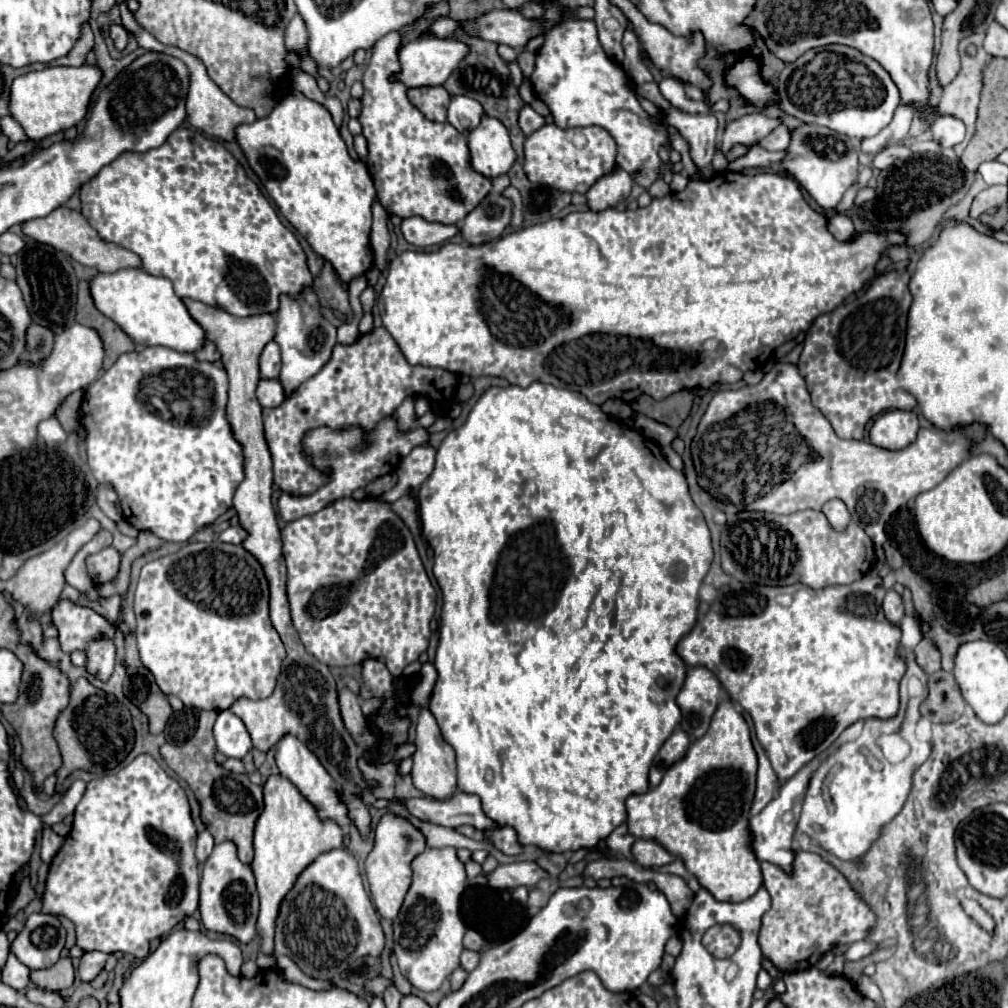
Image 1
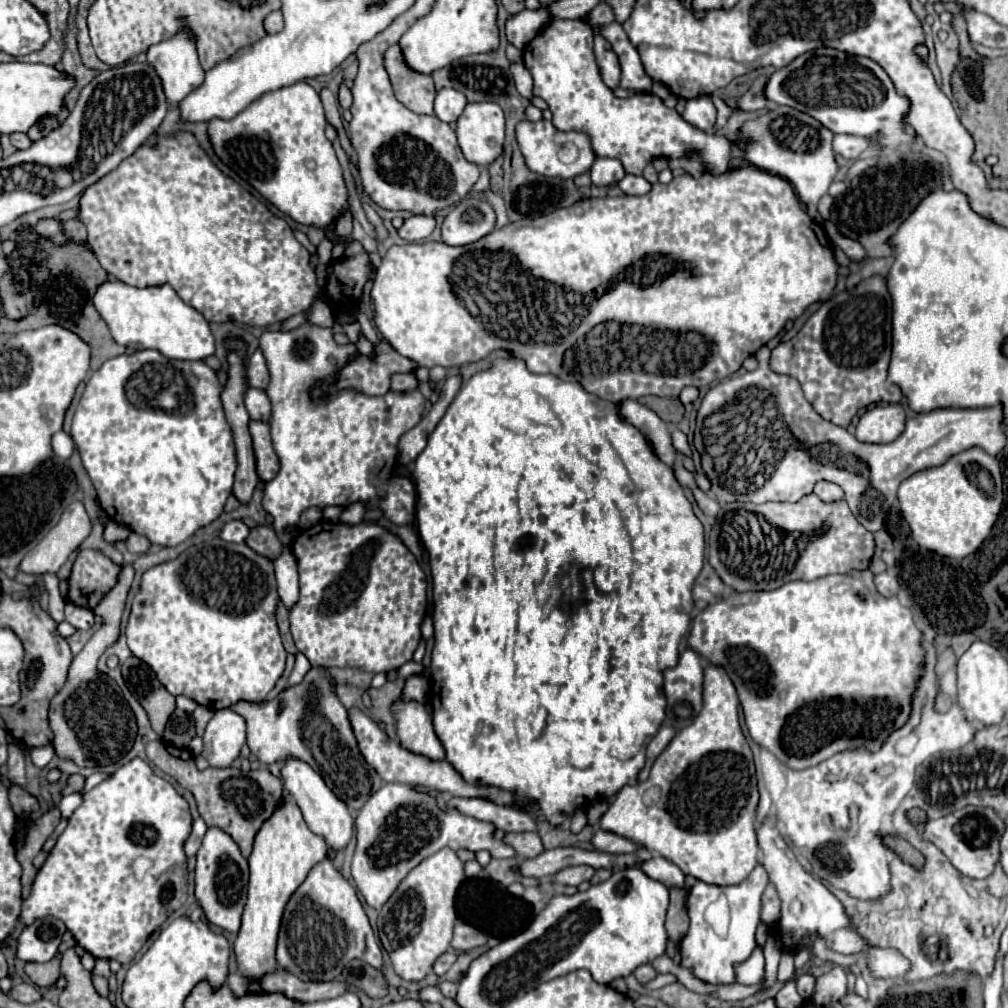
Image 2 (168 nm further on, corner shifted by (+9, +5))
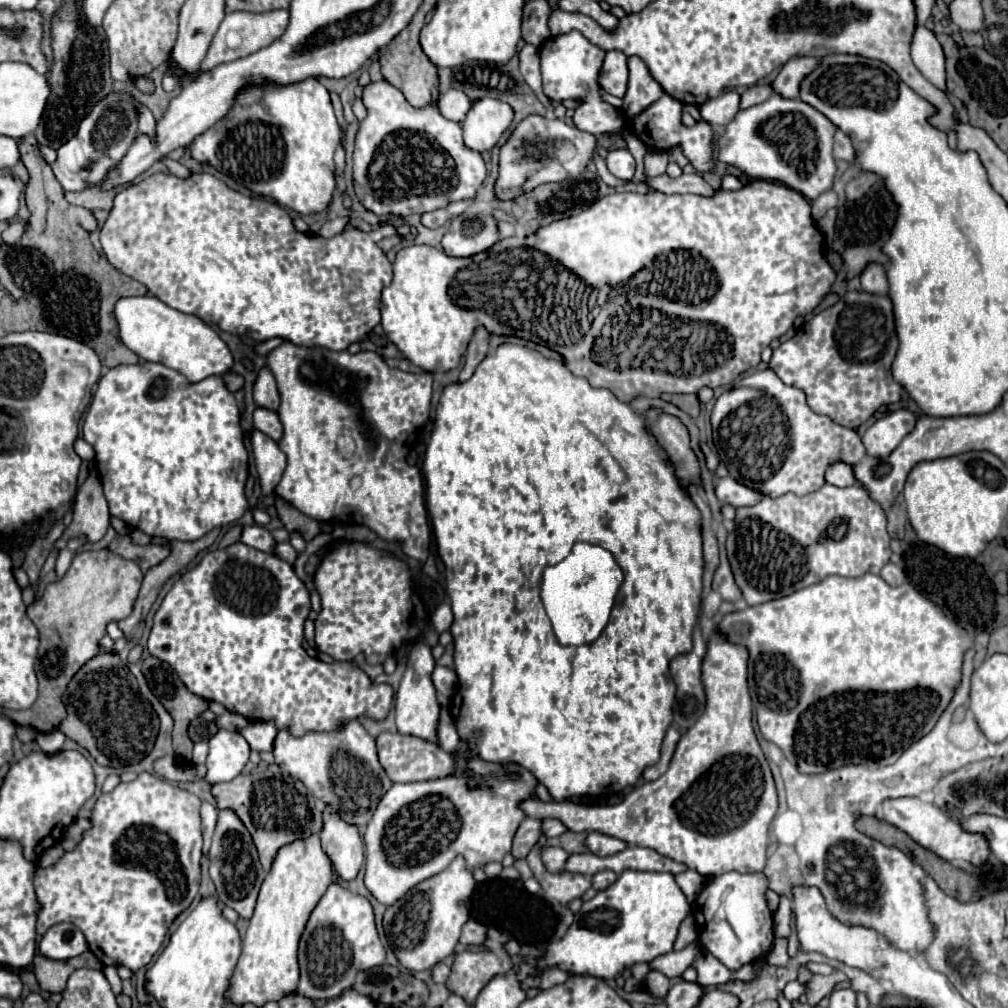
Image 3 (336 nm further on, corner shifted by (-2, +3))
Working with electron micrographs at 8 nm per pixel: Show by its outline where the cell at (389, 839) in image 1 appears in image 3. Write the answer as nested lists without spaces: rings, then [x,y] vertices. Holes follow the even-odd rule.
[[[459,740],[459,746],[451,752],[451,758],[459,768],[457,774],[425,782],[393,784],[381,798],[363,838],[365,886],[381,904],[395,904],[413,886],[445,870],[455,856],[463,856],[467,870],[473,872],[489,862],[501,862],[503,856],[511,852],[513,836],[527,816],[521,810],[521,804],[537,798],[535,788],[539,780],[519,764],[507,762],[501,764],[503,770],[507,774],[517,774],[519,778],[499,780],[477,774],[475,786],[469,786],[475,772],[469,768],[467,760],[475,756],[471,744]]]

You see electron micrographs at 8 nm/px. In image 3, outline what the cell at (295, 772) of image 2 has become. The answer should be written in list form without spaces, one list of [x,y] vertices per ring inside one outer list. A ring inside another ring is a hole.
[[[327,814],[321,832],[321,846],[331,860],[335,874],[345,882],[355,880],[363,864],[365,850],[357,826],[343,822],[339,814]]]

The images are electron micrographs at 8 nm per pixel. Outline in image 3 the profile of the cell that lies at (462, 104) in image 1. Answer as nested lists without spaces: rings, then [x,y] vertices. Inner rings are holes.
[[[461,90],[459,92],[445,92],[439,98],[441,114],[453,122],[463,122],[469,108],[471,108],[471,100],[467,96],[463,96]]]

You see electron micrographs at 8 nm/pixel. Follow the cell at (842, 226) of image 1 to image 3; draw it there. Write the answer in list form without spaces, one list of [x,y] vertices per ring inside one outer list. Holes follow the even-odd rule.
[[[869,264],[861,274],[861,288],[863,288],[863,292],[885,296],[887,294],[887,276],[885,276],[883,266]]]

